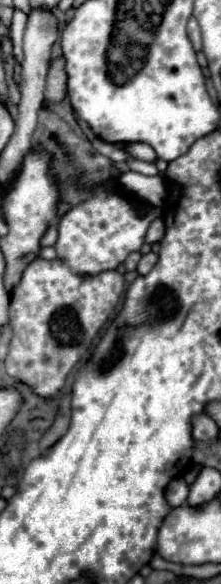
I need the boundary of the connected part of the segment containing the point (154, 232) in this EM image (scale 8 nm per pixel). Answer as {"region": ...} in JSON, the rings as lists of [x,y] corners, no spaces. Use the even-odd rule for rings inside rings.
{"region":[[[155,219],[155,221],[151,223],[151,227],[149,227],[149,231],[147,231],[145,241],[147,241],[147,243],[161,241],[161,239],[163,239],[163,233],[165,233],[165,223],[163,223],[163,219]]]}

